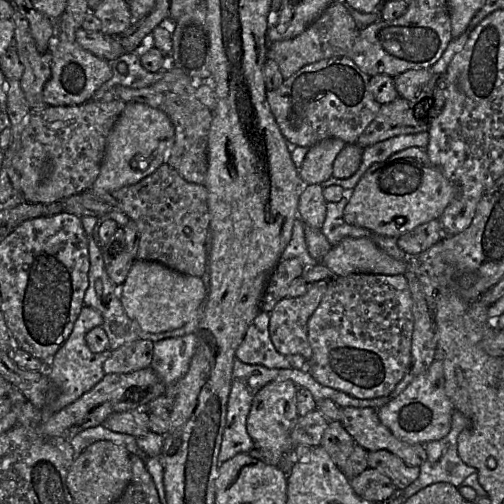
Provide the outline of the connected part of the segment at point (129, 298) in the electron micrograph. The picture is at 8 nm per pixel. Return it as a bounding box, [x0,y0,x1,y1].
[120,259,205,333]

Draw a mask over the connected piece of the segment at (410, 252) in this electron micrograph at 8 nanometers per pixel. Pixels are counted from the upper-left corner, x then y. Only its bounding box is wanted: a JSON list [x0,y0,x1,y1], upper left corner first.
[397,220,443,257]

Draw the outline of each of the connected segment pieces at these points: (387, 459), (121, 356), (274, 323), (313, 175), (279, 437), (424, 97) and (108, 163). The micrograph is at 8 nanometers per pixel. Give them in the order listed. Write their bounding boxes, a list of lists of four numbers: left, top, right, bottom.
[[368,449,420,489],[103,340,154,374],[269,285,327,361],[299,138,346,185],[247,380,299,466],[356,73,448,148],[92,103,174,194]]

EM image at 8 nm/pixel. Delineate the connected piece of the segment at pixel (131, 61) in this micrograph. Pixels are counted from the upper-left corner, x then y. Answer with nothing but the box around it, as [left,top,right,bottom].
[93,50,169,101]

